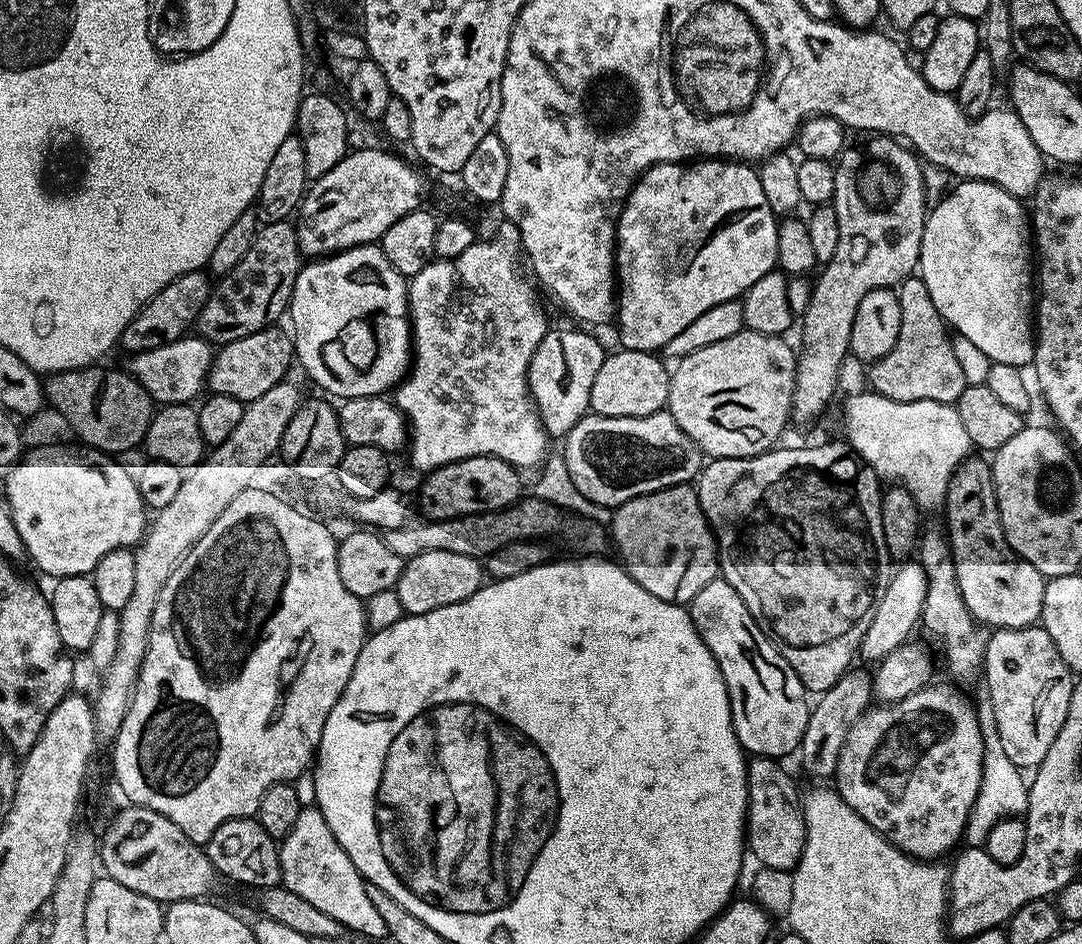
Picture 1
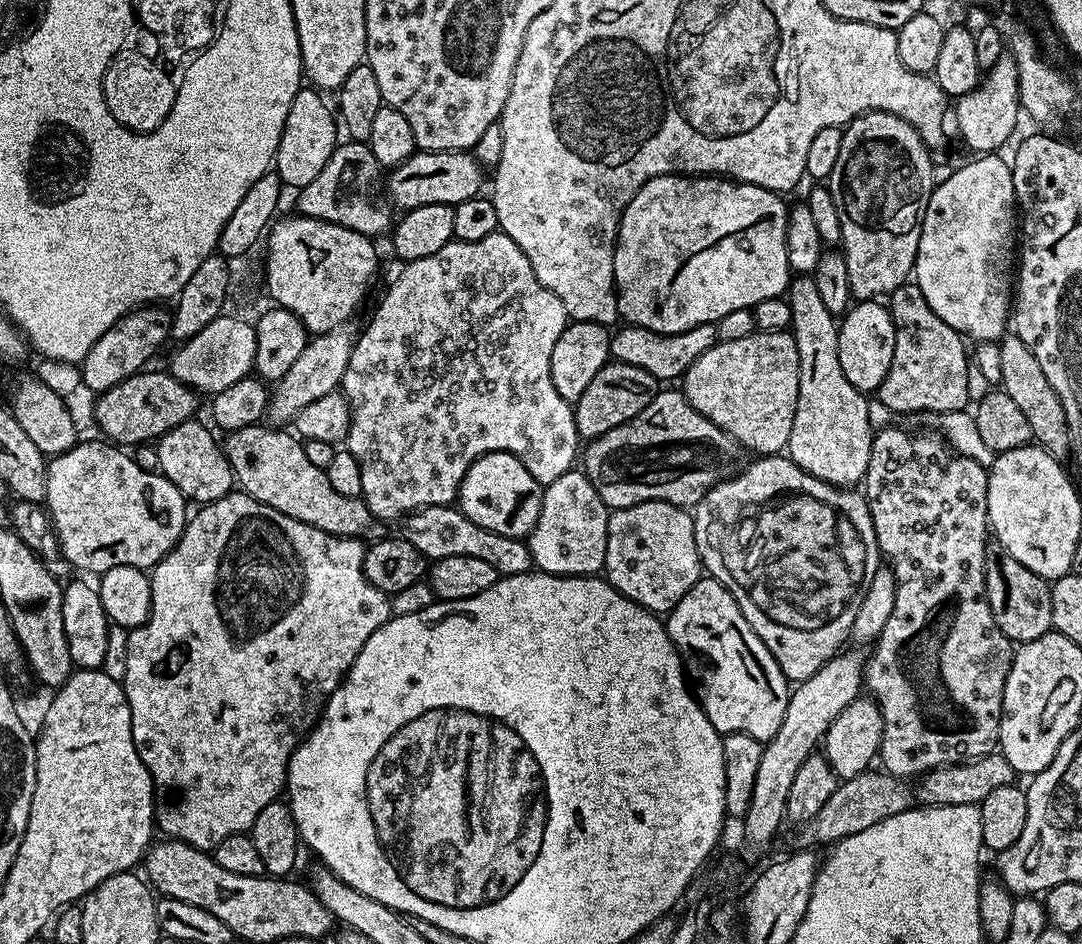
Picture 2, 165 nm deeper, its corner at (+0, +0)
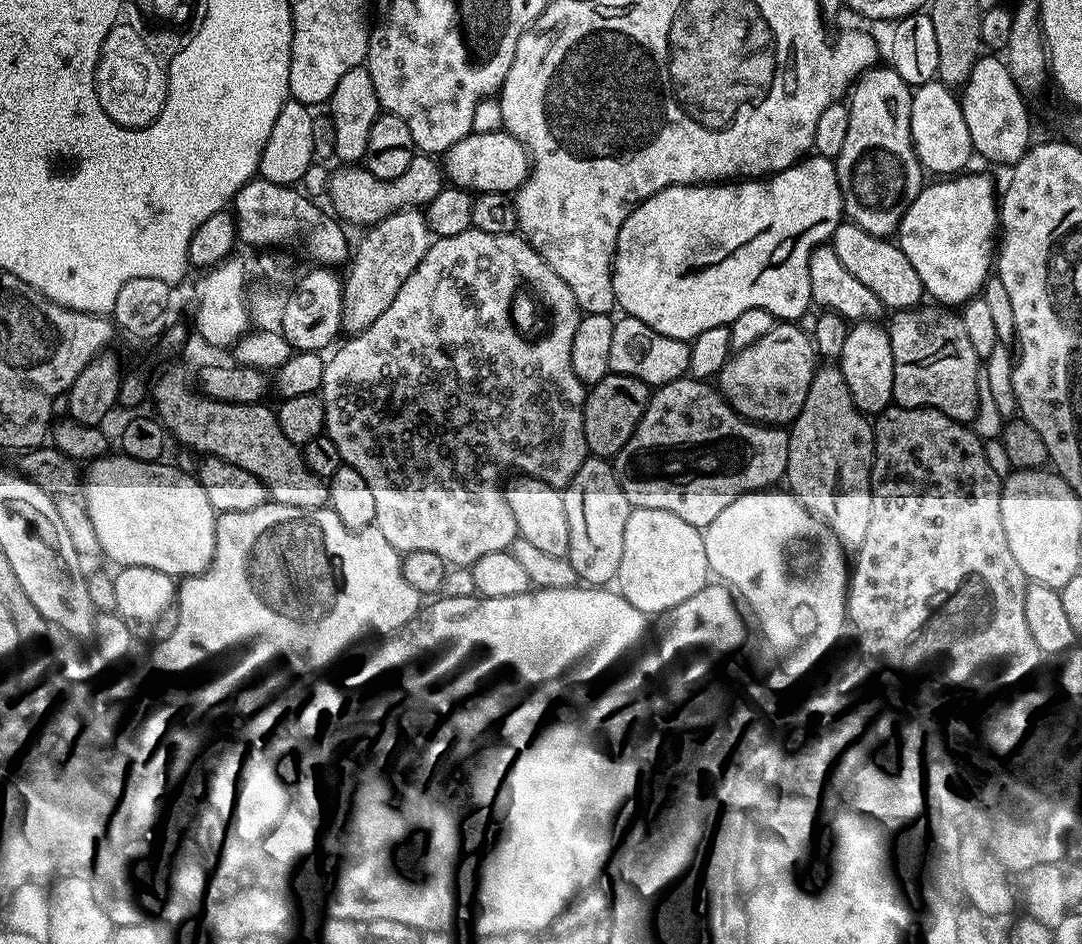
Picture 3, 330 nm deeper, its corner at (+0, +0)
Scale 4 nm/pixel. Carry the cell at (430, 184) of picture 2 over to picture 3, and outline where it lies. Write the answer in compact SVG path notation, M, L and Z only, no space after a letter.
M506 131L478 133L462 138L450 146L442 156L442 172L449 185L465 188L467 192L515 193L524 183L530 171L530 157L527 148Z

